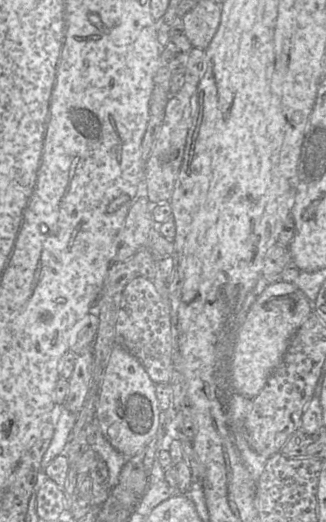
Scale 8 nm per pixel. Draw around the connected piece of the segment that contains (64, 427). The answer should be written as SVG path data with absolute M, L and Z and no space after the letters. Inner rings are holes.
M55 404L51 413L51 422L55 432L49 448L45 452L41 461L41 471L39 473L39 488L47 476L44 472L49 463L58 455L65 451L69 434L74 427L76 415L68 411L64 405Z

